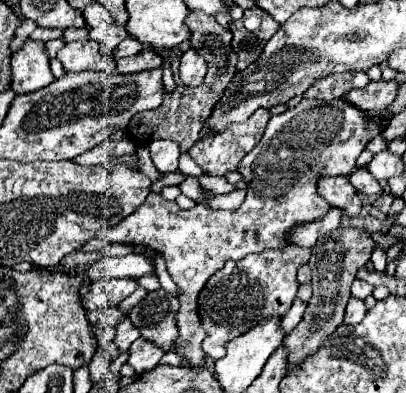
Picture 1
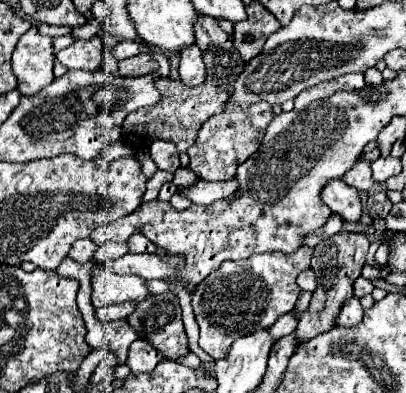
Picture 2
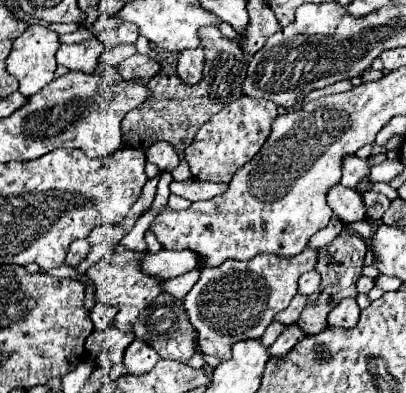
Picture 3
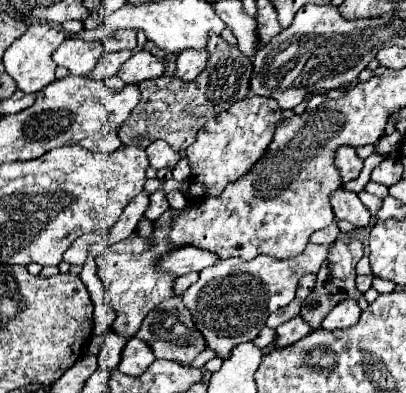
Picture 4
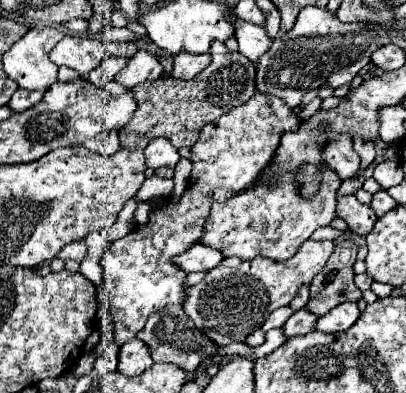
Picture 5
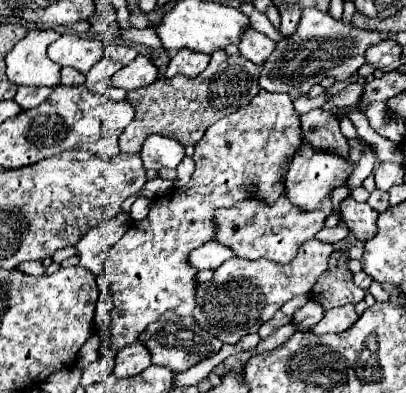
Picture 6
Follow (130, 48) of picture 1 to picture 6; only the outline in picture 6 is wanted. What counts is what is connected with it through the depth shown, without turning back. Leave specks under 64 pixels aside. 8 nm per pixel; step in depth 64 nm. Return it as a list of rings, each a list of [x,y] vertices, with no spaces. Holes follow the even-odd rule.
[[[104,56],[96,66],[92,66],[92,70],[86,74],[86,88],[92,92],[100,92],[106,94],[108,86],[112,84],[112,76],[122,68],[122,64],[110,60],[108,56]]]

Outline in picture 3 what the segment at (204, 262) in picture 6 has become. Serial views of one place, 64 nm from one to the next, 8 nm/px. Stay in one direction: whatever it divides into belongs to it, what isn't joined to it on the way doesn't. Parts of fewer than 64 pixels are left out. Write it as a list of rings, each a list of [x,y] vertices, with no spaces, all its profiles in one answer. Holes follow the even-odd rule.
[[[160,250],[156,254],[148,252],[140,258],[140,270],[148,276],[156,276],[162,280],[176,278],[198,268],[200,258],[190,250]]]

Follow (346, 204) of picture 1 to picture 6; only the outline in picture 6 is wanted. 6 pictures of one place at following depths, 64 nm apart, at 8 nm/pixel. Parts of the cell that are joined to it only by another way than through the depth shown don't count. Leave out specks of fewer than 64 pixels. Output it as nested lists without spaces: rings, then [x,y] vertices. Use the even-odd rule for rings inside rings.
[[[352,196],[340,204],[340,218],[358,240],[370,240],[376,234],[378,212],[370,204],[358,204]]]

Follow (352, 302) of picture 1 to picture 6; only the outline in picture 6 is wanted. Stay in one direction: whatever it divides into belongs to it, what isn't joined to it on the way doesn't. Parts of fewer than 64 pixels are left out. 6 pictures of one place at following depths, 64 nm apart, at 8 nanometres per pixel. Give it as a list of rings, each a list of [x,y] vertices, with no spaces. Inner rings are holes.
[[[354,304],[332,308],[324,312],[324,318],[312,328],[314,334],[328,334],[328,332],[344,332],[358,320]]]

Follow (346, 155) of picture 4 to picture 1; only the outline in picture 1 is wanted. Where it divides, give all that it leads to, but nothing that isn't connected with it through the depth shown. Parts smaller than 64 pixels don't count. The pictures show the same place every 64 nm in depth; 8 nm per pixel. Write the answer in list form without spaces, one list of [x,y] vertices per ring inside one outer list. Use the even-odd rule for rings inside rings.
[[[360,168],[360,170],[354,170],[350,176],[350,182],[352,186],[360,192],[360,194],[366,194],[366,196],[378,196],[382,192],[382,186],[378,180],[372,178],[372,174],[366,170],[366,168]]]

